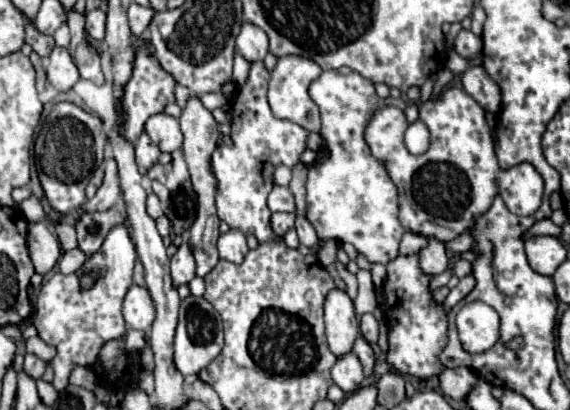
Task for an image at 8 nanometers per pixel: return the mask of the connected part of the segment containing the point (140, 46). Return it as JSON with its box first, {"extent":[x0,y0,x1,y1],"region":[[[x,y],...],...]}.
{"extent":[120,36,178,142],"region":[[[134,36],[132,40],[134,46],[134,64],[132,64],[132,76],[124,84],[124,96],[120,102],[120,112],[122,112],[122,124],[120,124],[120,134],[128,142],[136,142],[138,136],[144,132],[144,122],[154,116],[164,112],[168,104],[174,102],[174,86],[178,84],[172,74],[168,74],[156,60],[154,56],[154,46],[150,44],[148,38]]]}

